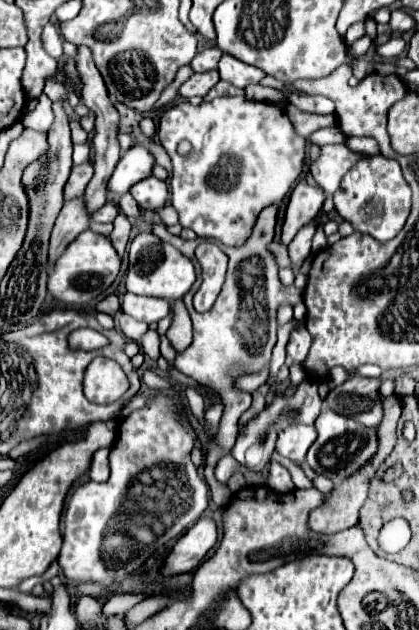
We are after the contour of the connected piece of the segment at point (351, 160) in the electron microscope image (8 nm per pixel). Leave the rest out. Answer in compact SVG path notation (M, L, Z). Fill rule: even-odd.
M333 144L333 146L323 146L321 156L311 162L311 174L315 182L327 192L333 194L337 190L337 184L341 176L361 158L361 152L349 150L347 144Z

